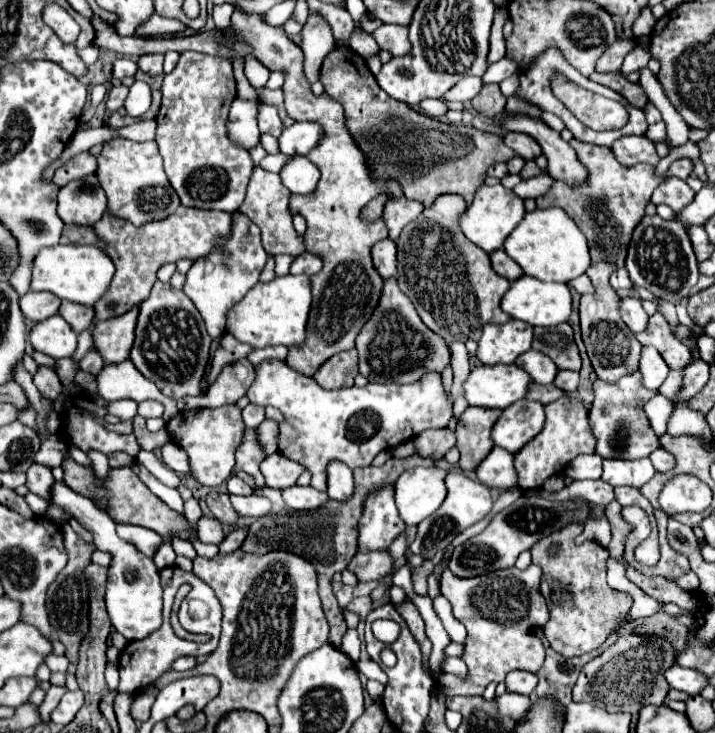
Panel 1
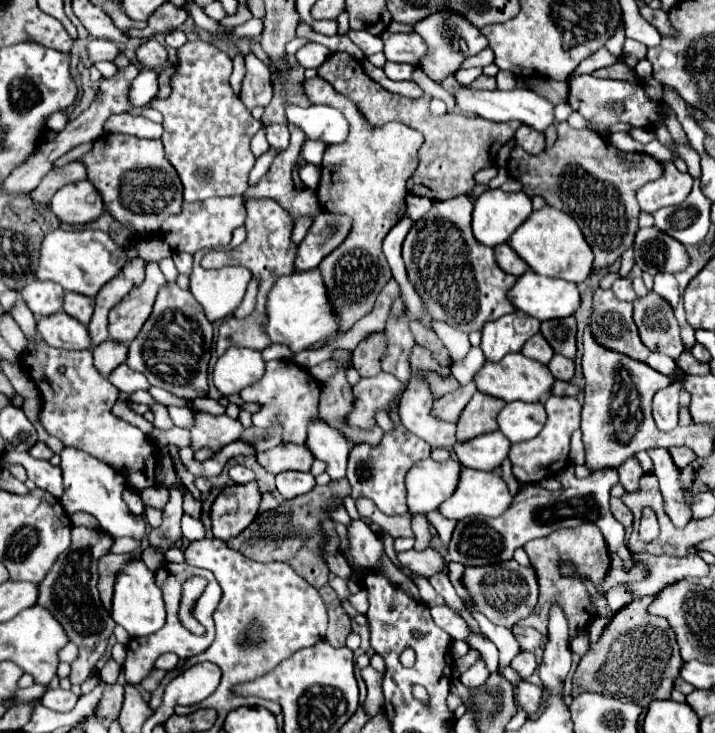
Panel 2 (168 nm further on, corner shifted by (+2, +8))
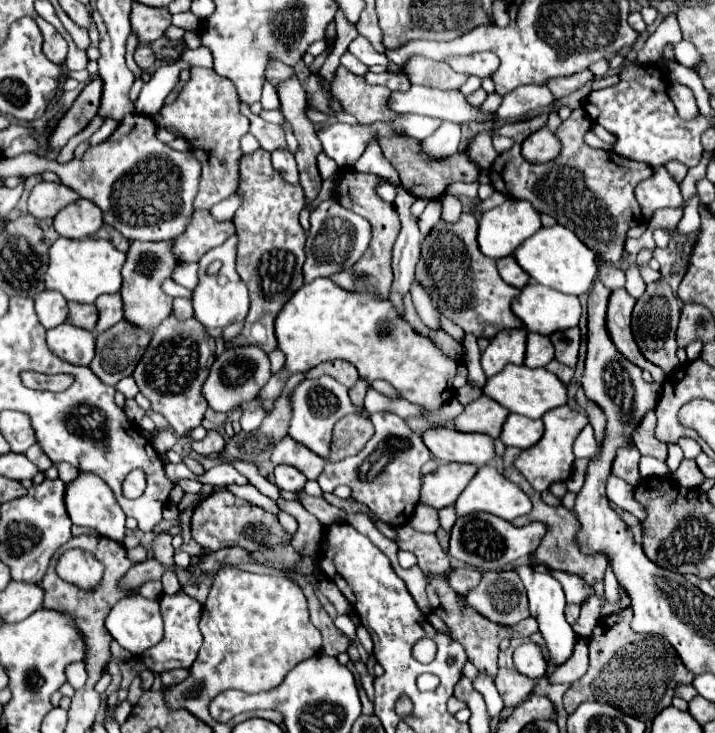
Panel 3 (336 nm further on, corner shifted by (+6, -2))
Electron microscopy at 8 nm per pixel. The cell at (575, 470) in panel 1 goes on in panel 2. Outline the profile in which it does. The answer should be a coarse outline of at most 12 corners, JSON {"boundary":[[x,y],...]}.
{"boundary":[[582,432],[572,434],[570,462],[584,464]]}

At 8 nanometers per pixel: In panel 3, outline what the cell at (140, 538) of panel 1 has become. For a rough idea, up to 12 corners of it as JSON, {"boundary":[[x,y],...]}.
{"boundary":[[100,476],[66,484],[64,504],[76,526],[124,542],[126,516]]}

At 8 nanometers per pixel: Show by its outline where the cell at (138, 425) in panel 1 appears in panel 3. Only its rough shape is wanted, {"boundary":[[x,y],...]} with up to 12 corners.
{"boundary":[[304,372],[286,380],[272,412],[248,438],[238,432],[222,452],[206,456],[260,466],[288,436],[290,394]]}

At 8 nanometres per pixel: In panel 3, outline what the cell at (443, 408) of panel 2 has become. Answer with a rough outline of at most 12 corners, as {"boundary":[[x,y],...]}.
{"boundary":[[466,384],[460,388],[458,402],[462,406],[470,404],[482,390],[476,386]]}

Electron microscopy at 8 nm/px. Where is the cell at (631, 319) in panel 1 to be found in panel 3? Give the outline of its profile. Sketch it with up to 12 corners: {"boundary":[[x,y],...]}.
{"boundary":[[602,264],[598,280],[608,290],[624,286],[624,272],[620,266]]}

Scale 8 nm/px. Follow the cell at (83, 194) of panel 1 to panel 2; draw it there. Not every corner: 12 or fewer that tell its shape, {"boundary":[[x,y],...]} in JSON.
{"boundary":[[86,180],[60,188],[50,206],[68,226],[88,224],[104,212]]}

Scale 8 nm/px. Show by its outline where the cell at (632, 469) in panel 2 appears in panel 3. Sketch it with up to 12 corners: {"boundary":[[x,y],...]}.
{"boundary":[[636,448],[618,450],[612,474],[630,486],[640,484]]}

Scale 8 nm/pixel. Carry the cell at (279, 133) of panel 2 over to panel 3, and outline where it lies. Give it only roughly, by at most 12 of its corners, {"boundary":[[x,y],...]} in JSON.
{"boundary":[[274,150],[272,164],[290,184],[298,184],[292,152]]}

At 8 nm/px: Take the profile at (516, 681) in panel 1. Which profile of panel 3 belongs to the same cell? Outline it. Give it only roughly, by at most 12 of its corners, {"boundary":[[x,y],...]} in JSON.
{"boundary":[[526,642],[514,650],[514,666],[528,678],[546,674],[540,648]]}

